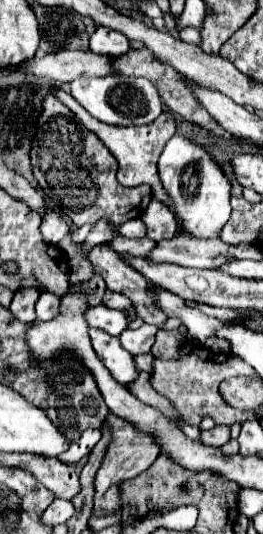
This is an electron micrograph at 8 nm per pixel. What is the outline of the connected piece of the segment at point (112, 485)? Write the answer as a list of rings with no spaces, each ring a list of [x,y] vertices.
[[[110,413],[104,423],[112,427],[112,443],[106,451],[102,467],[96,473],[96,483],[94,483],[94,489],[96,489],[94,515],[96,517],[104,517],[104,515],[112,515],[112,513],[120,511],[122,509],[120,485],[124,481],[140,475],[144,469],[148,469],[156,461],[156,455],[158,455],[158,445],[152,441],[152,437],[148,437],[144,433],[136,433],[136,429],[132,425],[128,425],[126,421],[120,421]]]

